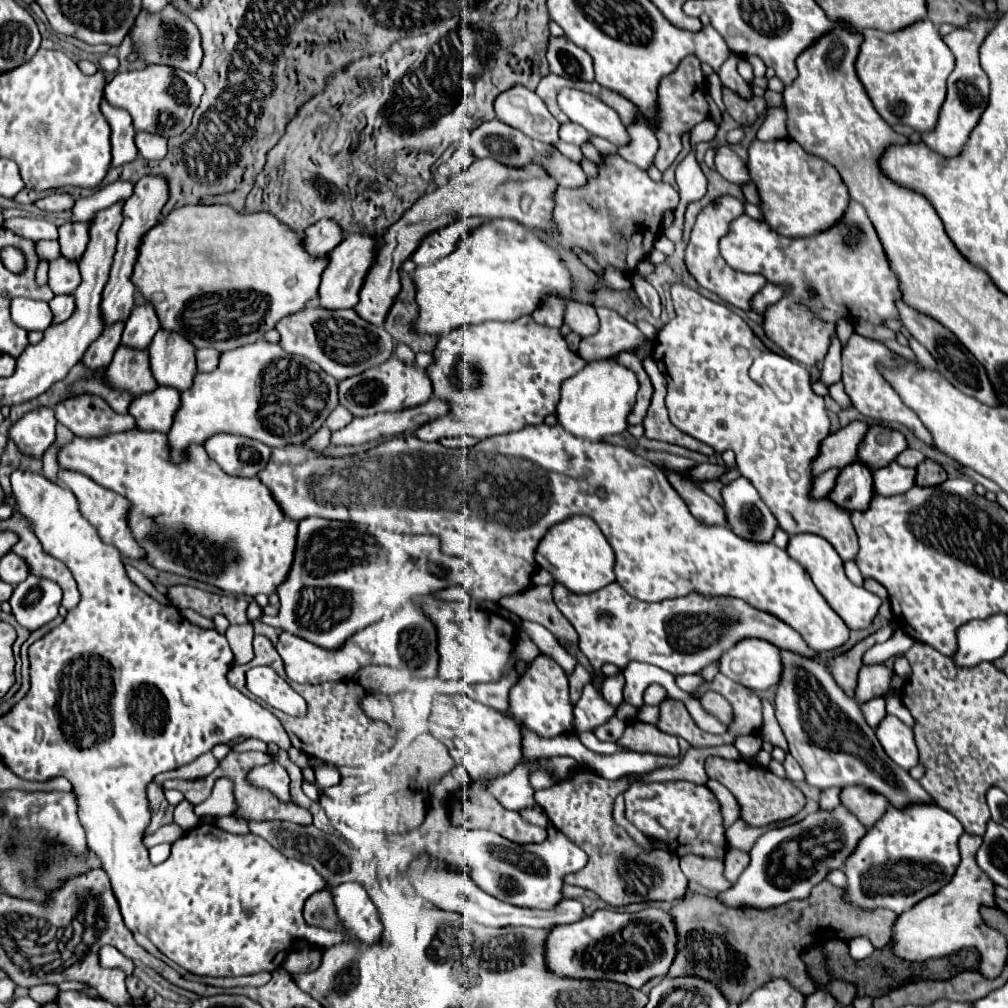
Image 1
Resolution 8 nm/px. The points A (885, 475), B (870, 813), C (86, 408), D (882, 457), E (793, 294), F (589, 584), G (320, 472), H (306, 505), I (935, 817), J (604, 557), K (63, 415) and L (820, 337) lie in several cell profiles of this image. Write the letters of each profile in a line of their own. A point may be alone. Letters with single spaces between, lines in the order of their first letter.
A
B
C K
D
E L
F J
G H
I

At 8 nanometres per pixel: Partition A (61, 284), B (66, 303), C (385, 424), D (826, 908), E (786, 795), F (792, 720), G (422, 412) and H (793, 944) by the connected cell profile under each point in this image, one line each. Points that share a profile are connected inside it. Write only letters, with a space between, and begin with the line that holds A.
A
B
C G
D H
E
F

